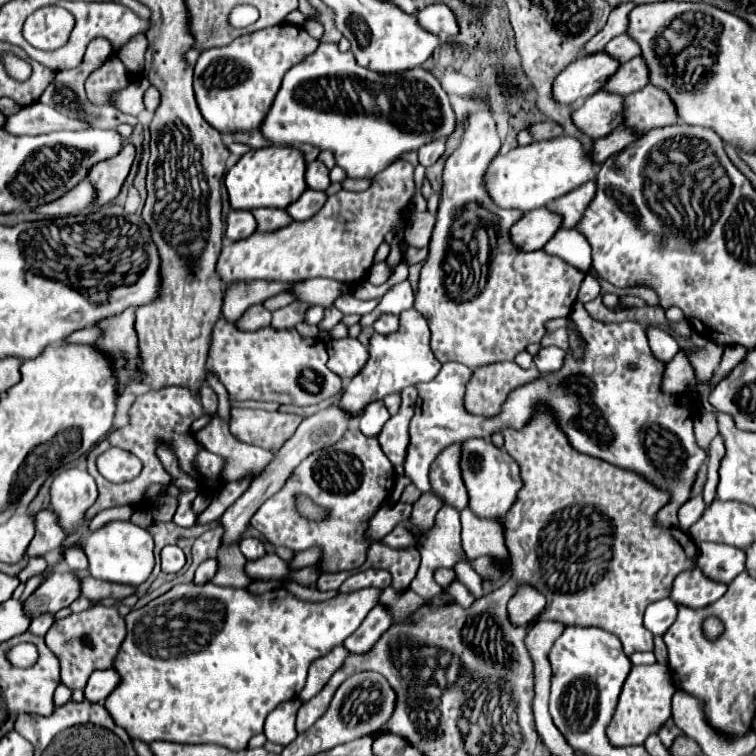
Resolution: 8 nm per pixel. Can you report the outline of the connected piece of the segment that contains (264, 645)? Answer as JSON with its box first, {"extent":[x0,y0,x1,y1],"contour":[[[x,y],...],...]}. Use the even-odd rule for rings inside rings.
{"extent":[104,582,378,750],"contour":[[[212,582],[176,584],[164,596],[126,616],[128,636],[114,662],[122,682],[106,698],[104,706],[116,726],[124,728],[130,738],[140,738],[146,744],[168,740],[180,744],[220,744],[242,750],[254,734],[262,732],[266,716],[278,704],[298,698],[310,664],[340,646],[360,626],[364,616],[378,604],[378,594],[378,588],[364,588],[310,604],[300,602],[284,588],[254,596],[246,590],[224,588]],[[162,650],[170,656],[156,656]]]}

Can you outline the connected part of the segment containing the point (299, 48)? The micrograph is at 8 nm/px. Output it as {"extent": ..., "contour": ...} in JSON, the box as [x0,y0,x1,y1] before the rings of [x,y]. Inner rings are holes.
{"extent":[194,24,318,134],"contour":[[[280,24],[240,36],[228,46],[204,50],[194,66],[194,92],[204,120],[222,134],[258,130],[272,108],[284,74],[304,62],[318,44],[304,28]]]}

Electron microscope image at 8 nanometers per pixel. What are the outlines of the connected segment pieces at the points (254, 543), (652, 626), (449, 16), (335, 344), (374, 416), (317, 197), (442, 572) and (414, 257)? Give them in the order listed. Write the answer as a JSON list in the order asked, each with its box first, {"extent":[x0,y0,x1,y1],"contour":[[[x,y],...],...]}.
[{"extent":[240,538,266,560],"contour":[[[242,538],[240,550],[248,560],[256,560],[256,558],[266,554],[266,544],[260,538]]]},{"extent":[644,598,678,634],"contour":[[[672,598],[656,600],[644,612],[644,626],[652,634],[664,634],[668,626],[676,620],[676,614],[678,614],[678,604]]]},{"extent":[416,4,460,36],"contour":[[[432,4],[432,6],[422,8],[416,16],[418,16],[420,26],[424,26],[424,28],[426,28],[428,32],[432,32],[432,34],[438,34],[438,32],[442,30],[442,32],[446,32],[448,36],[456,36],[456,34],[460,32],[456,14],[452,12],[450,6]]]},{"extent":[328,338,368,378],"contour":[[[340,338],[328,342],[328,368],[340,378],[352,378],[368,360],[368,350],[356,338]]]},{"extent":[358,400,390,436],"contour":[[[374,400],[358,416],[358,426],[366,436],[378,436],[378,432],[382,430],[382,426],[384,426],[384,422],[388,418],[390,418],[390,414],[388,414],[384,402],[382,400]]]},{"extent":[288,190,326,222],"contour":[[[306,190],[296,202],[292,202],[292,206],[288,206],[288,214],[292,220],[302,222],[308,220],[310,216],[314,216],[326,202],[326,194],[324,192],[316,192],[316,190]]]},{"extent":[434,568,456,590],"contour":[[[440,568],[440,570],[436,570],[436,574],[434,574],[434,580],[440,584],[442,590],[446,590],[446,588],[454,582],[454,578],[456,578],[454,570],[448,570],[448,568]]]},{"extent":[402,246,428,266],"contour":[[[406,246],[404,252],[402,252],[402,262],[406,262],[408,266],[416,264],[416,262],[422,262],[428,254],[428,248],[416,248],[416,246]]]}]

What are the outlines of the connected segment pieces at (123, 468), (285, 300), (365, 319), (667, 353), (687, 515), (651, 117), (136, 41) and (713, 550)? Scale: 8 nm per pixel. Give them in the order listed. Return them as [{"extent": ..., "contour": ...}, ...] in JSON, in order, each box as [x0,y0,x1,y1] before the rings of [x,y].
[{"extent":[98,448,142,482],"contour":[[[110,448],[98,456],[98,470],[110,482],[128,482],[142,470],[142,462],[122,448]]]},{"extent":[264,292,294,312],"contour":[[[284,292],[284,294],[276,294],[276,296],[268,298],[268,300],[264,302],[264,306],[266,306],[270,312],[274,312],[274,310],[278,310],[278,308],[290,304],[290,302],[294,302],[294,296],[290,296],[290,294]]]},{"extent":[360,282,414,328],"contour":[[[400,282],[400,284],[396,284],[394,288],[390,288],[384,294],[384,298],[380,300],[380,304],[378,304],[378,308],[374,312],[360,318],[360,326],[362,328],[372,326],[374,320],[384,312],[400,314],[400,312],[404,312],[404,310],[408,310],[412,306],[414,306],[414,290],[410,288],[410,282]]]},{"extent":[648,328,680,362],"contour":[[[648,328],[648,342],[660,362],[670,362],[680,350],[678,342],[662,328]]]},{"extent":[678,494,706,532],"contour":[[[698,494],[698,496],[692,496],[692,498],[680,508],[680,512],[678,512],[680,528],[686,532],[686,528],[692,526],[692,524],[702,516],[704,508],[706,508],[706,506],[704,506],[704,500],[700,498],[700,494]]]},{"extent":[622,86,678,134],"contour":[[[646,86],[624,98],[622,110],[622,126],[634,130],[634,134],[644,134],[646,130],[658,126],[678,124],[676,108],[664,90],[656,90],[656,86]]]},{"extent":[118,33,148,74],"contour":[[[139,33],[138,36],[130,38],[130,42],[126,42],[120,50],[118,50],[118,58],[134,72],[134,74],[140,74],[144,68],[144,50],[146,50],[148,42],[146,42],[146,36]]]},{"extent":[698,544,746,584],"contour":[[[698,544],[698,568],[714,582],[730,584],[746,566],[746,552],[728,544]]]}]

